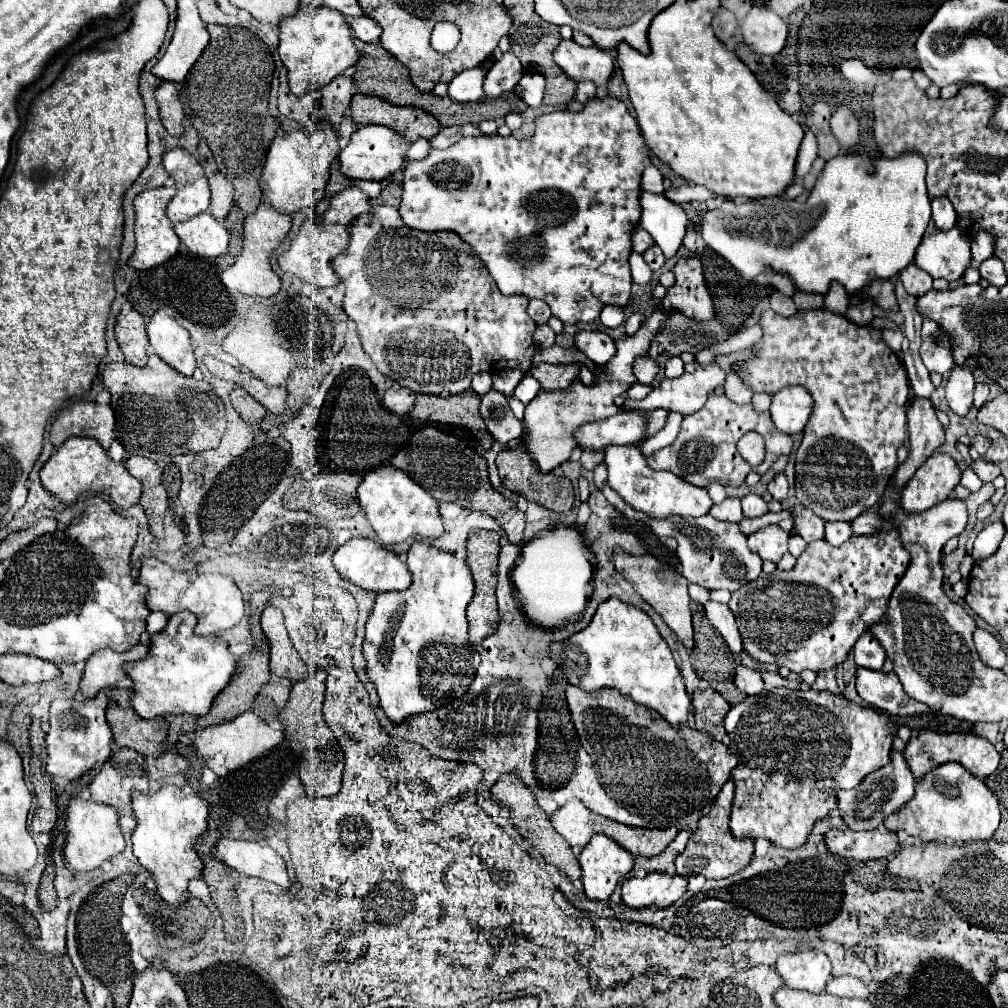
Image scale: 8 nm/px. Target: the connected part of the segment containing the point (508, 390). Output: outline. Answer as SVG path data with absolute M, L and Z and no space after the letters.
M501 370L493 374L493 388L499 390L505 396L511 396L515 386L521 382L523 374L521 372L513 372L513 370Z

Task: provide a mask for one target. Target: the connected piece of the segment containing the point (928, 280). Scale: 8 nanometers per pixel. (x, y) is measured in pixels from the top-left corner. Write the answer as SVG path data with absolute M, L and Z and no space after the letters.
M909 264L899 276L903 280L903 286L905 286L907 294L911 294L915 298L919 298L919 296L923 296L923 294L927 294L931 290L933 278L925 270L917 268L915 264Z

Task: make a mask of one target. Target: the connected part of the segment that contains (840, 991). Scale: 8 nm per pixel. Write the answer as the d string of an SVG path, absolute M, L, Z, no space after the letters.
M855 976L831 978L825 992L833 994L833 996L839 996L839 998L867 998L869 996L867 986Z

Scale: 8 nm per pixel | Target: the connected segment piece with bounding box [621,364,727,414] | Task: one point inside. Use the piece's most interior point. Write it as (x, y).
(689, 392)

